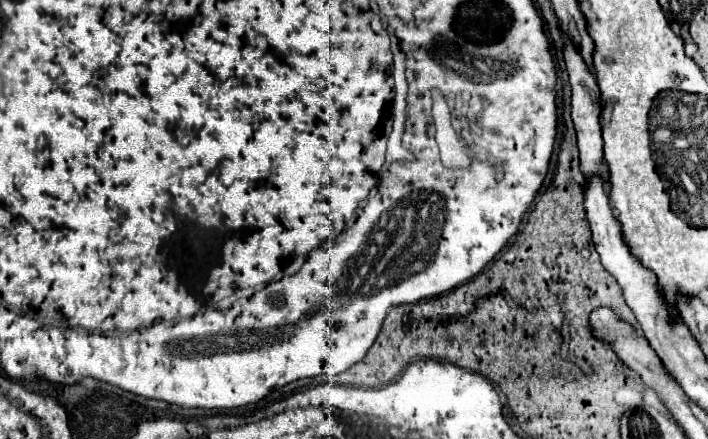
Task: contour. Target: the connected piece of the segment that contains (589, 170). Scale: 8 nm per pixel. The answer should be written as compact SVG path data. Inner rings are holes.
M564 36L564 60L566 60L566 68L570 74L570 84L572 84L572 120L578 132L578 148L580 148L580 172L584 174L586 180L598 176L604 180L604 184L608 184L608 168L604 164L604 150L602 150L602 128L600 128L600 90L596 86L596 78L588 72L584 60L580 54L576 54L576 48L572 46L572 42Z

